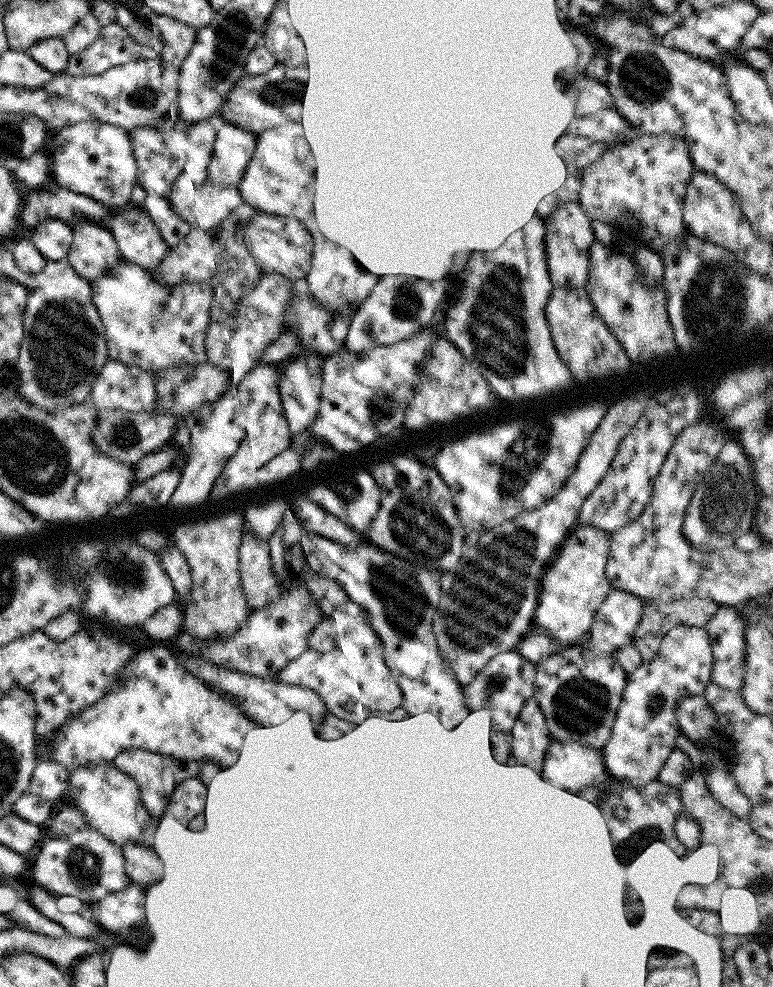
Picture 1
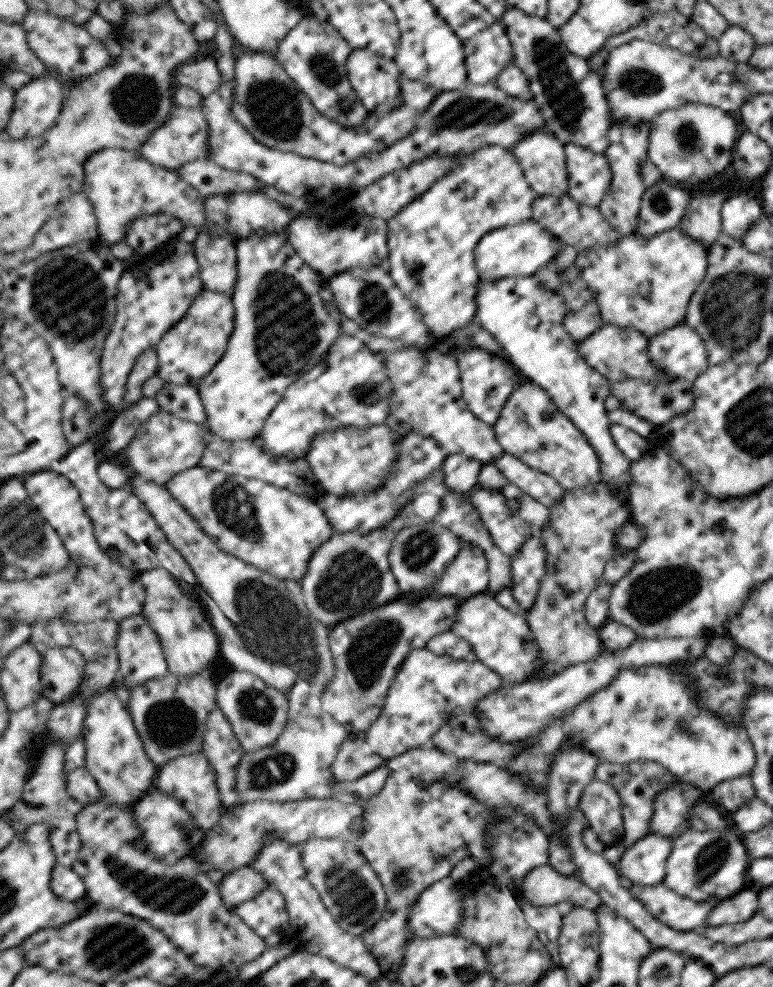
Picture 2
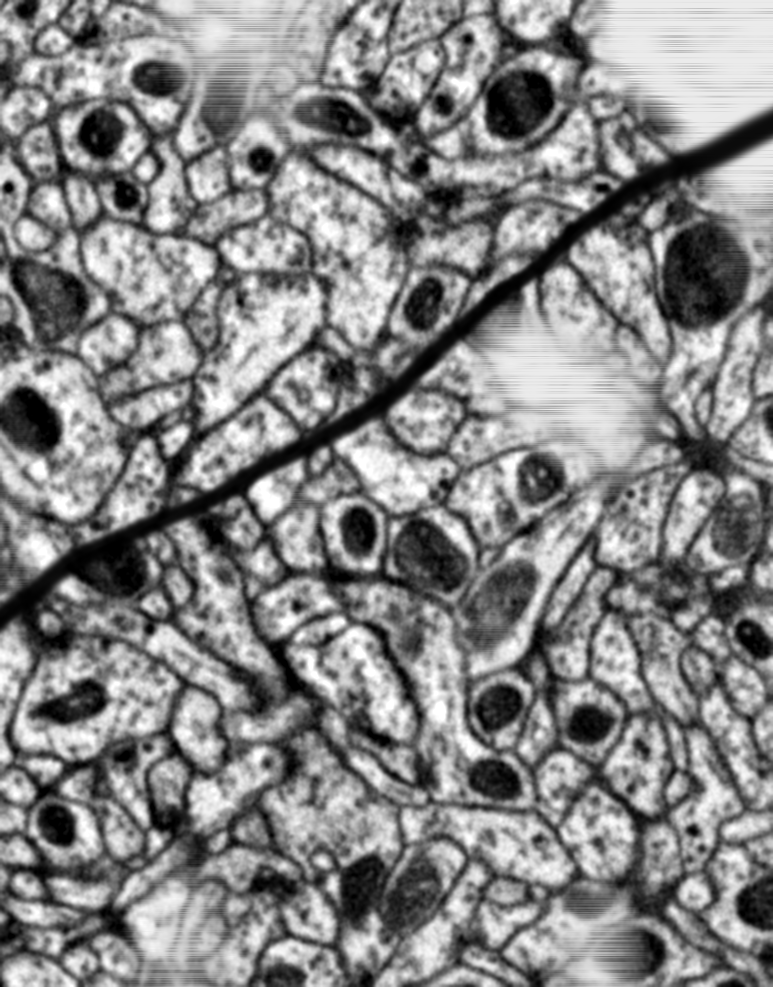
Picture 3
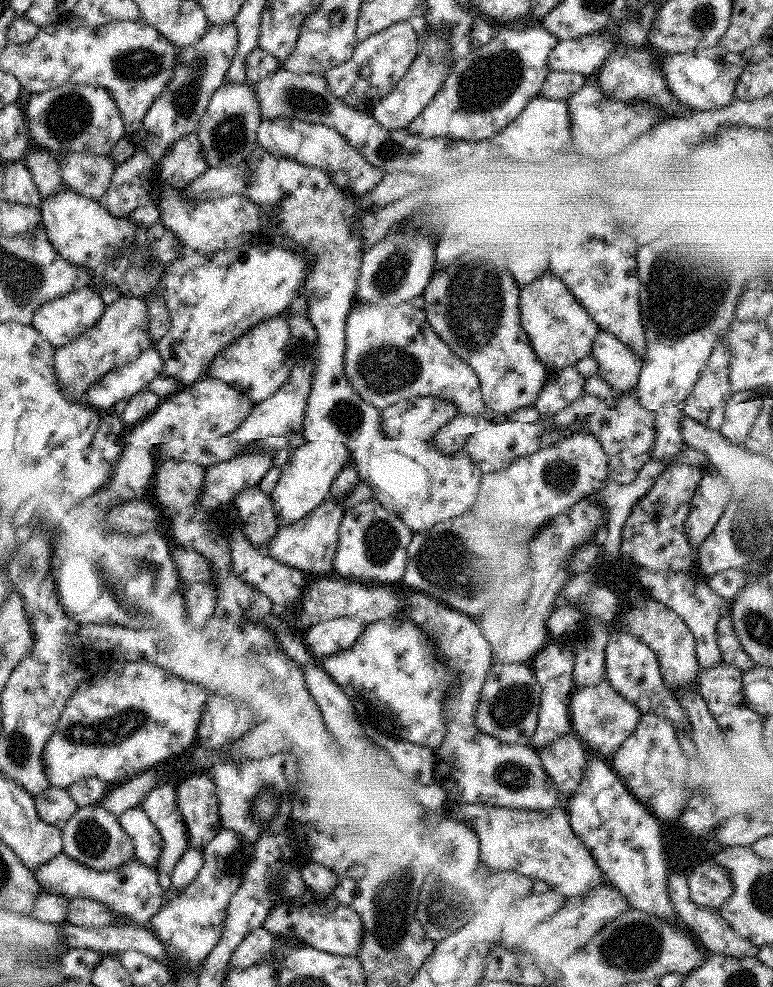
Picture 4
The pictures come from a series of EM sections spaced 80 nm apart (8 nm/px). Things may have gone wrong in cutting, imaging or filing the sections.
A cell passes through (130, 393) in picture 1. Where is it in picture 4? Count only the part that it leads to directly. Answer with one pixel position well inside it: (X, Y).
(60, 322)

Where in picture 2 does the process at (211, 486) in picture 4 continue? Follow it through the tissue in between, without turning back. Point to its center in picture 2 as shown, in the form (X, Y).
(543, 488)

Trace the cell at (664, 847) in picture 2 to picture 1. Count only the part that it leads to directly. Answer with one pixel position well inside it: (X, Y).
(144, 866)

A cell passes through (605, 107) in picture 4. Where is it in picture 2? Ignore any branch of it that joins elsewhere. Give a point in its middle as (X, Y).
(183, 137)

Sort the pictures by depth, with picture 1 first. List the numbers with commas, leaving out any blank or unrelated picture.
1, 2, 3, 4

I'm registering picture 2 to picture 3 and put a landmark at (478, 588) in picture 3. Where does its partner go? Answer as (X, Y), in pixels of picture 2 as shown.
(295, 613)

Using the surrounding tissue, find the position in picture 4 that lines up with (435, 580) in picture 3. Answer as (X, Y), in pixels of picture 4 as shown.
(454, 584)

